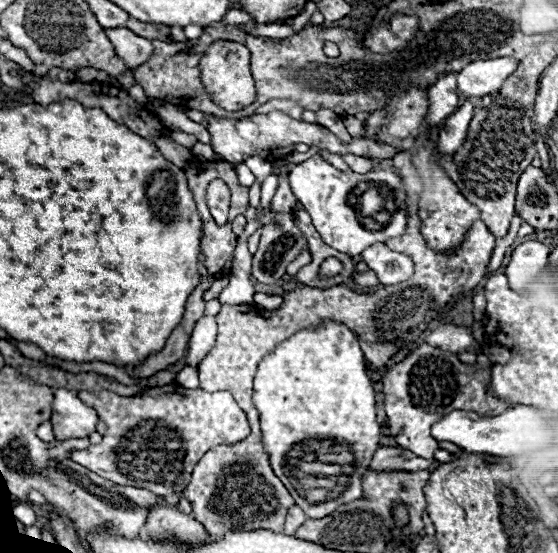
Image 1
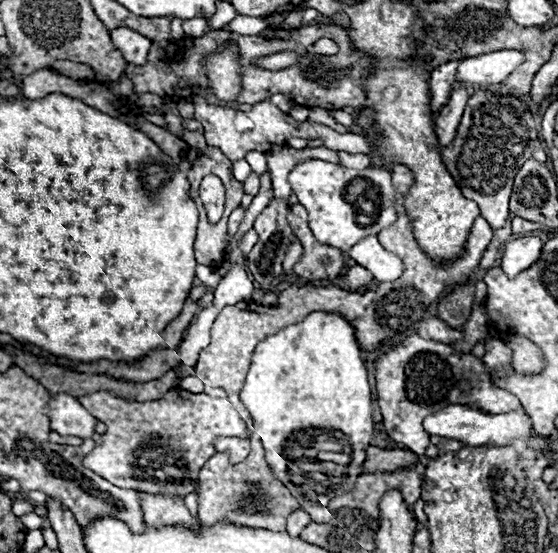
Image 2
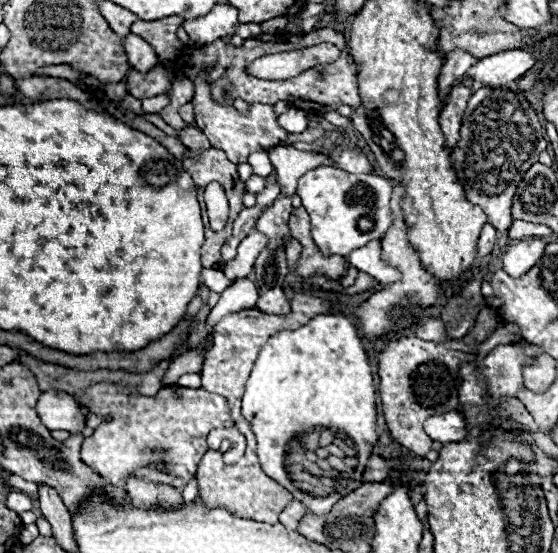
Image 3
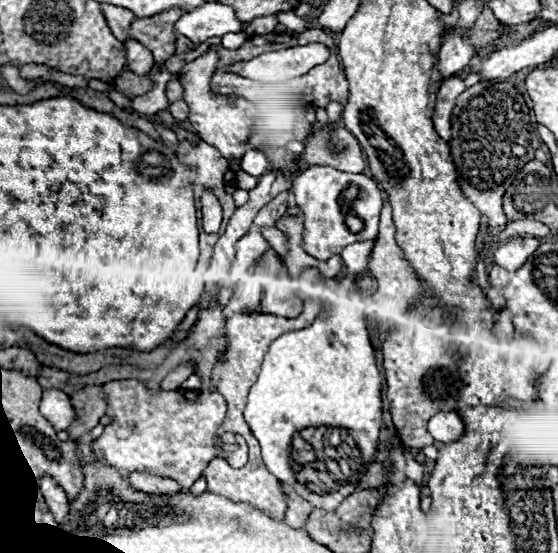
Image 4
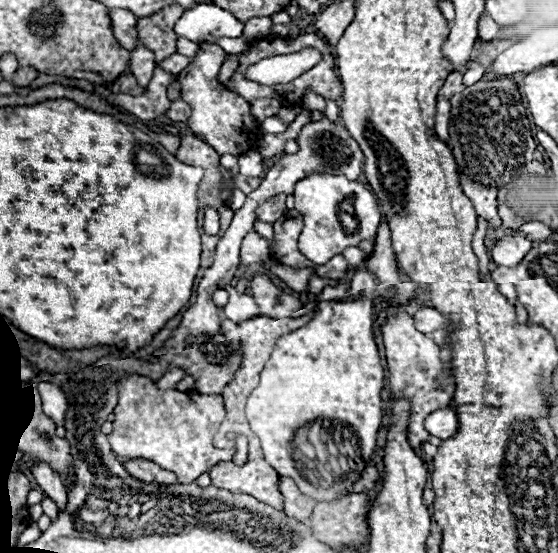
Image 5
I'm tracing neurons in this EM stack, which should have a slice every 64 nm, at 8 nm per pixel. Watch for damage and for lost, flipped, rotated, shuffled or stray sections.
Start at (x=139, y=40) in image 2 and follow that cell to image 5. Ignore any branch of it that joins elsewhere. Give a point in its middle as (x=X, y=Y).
(x=142, y=63)

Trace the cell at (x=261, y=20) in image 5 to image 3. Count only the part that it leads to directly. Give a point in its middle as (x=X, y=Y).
(x=278, y=24)

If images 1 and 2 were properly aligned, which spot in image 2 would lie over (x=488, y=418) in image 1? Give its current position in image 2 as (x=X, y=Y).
(x=484, y=413)

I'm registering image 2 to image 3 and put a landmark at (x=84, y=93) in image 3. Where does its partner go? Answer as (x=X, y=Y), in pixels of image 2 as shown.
(x=80, y=88)

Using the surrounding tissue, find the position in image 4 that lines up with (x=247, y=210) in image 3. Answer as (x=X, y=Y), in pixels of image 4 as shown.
(x=241, y=209)

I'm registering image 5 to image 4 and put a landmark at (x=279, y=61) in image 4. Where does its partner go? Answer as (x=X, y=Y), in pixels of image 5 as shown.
(x=278, y=63)

